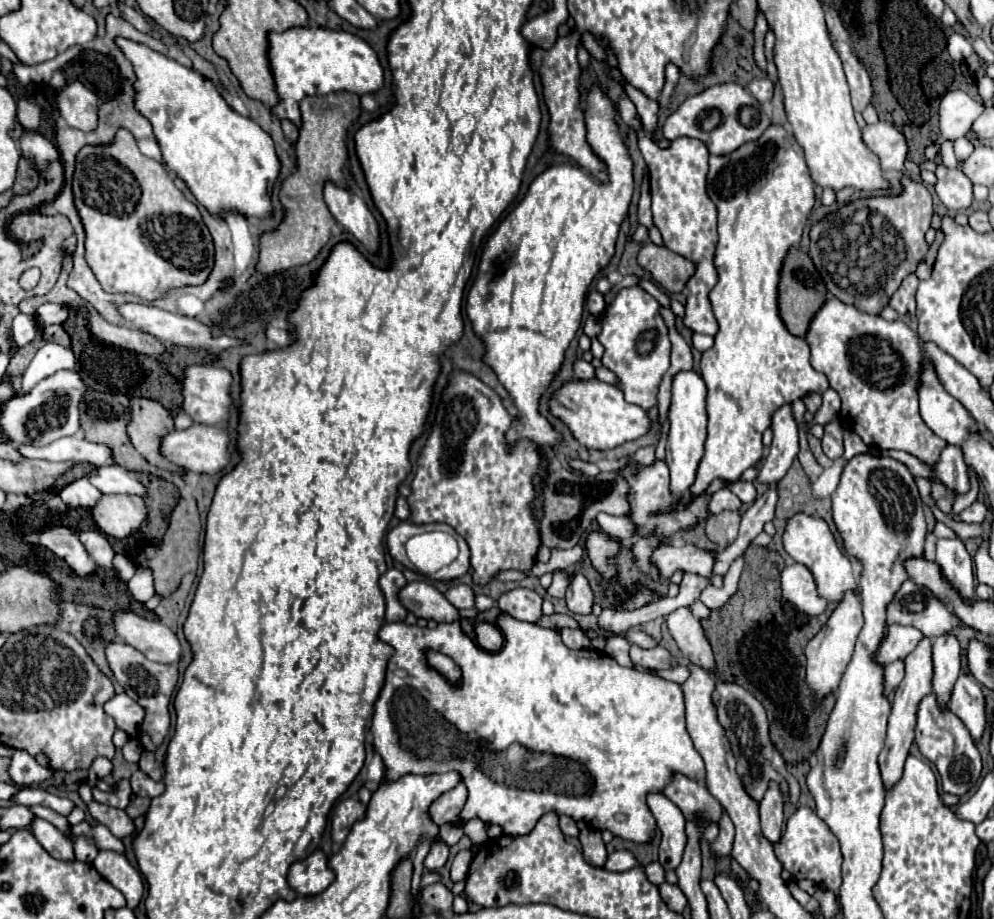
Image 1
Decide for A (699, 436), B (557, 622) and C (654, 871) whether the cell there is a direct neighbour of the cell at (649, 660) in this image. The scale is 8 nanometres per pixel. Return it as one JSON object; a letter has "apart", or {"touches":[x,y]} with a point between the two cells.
{"A":"apart","B":"apart","C":"apart"}

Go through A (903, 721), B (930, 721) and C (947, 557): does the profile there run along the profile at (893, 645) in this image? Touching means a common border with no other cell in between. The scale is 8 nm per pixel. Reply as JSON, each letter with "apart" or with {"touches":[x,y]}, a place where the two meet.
{"A":{"touches":[915,647]},"B":"apart","C":"apart"}

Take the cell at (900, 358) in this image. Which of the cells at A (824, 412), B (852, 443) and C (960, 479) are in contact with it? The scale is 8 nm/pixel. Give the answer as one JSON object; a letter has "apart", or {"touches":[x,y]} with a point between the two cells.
{"A":{"touches":[839,398]},"B":{"touches":[859,435]},"C":{"touches":[915,455]}}

